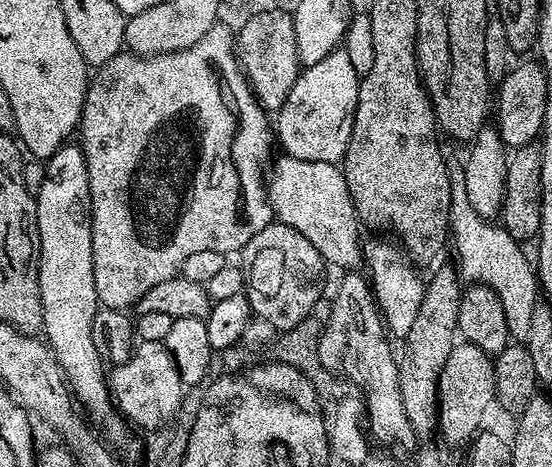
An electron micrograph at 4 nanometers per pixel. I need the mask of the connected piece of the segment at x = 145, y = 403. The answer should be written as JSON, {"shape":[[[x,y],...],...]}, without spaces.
{"shape":[[[139,341],[133,354],[109,371],[108,381],[116,409],[131,427],[144,426],[144,429],[151,432],[158,426],[158,422],[171,421],[176,408],[184,403],[180,372],[172,360],[170,349],[161,342]]]}

